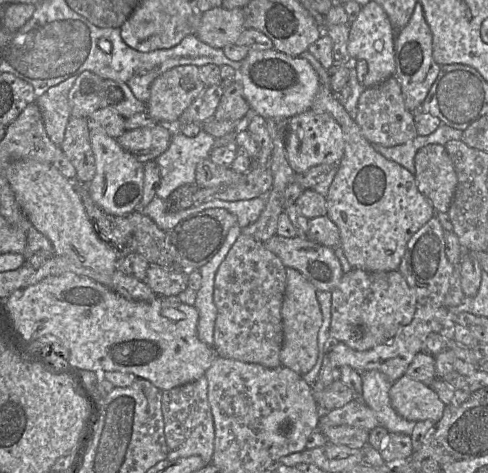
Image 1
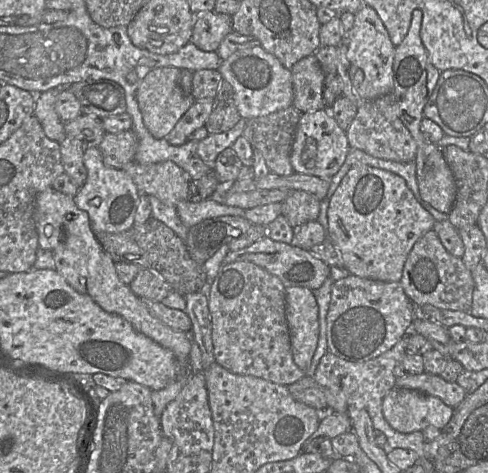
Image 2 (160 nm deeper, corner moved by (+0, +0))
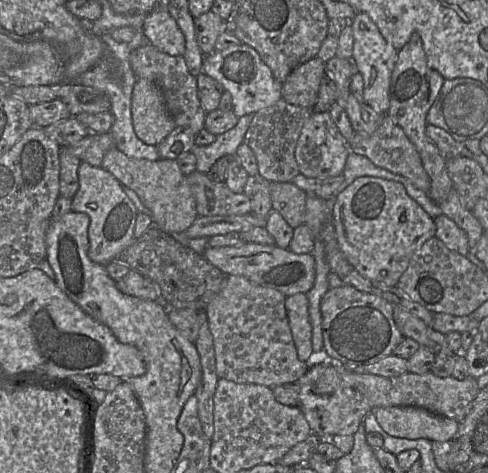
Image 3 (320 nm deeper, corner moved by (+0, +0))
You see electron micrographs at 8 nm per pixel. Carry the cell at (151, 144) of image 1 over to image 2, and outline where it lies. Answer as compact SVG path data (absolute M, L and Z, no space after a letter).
M132 129L119 133L105 133L97 146L104 164L119 169L135 160L138 139Z

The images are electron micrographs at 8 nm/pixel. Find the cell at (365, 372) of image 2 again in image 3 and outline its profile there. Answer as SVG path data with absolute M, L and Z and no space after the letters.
M317 363L309 367L308 371L296 382L299 384L299 408L308 421L311 433L319 436L320 441L331 439L335 435L354 435L358 430L363 418L372 411L372 407L366 398L357 390L346 387L338 388L332 394L316 394L313 387L318 378L323 374L325 368L332 363Z

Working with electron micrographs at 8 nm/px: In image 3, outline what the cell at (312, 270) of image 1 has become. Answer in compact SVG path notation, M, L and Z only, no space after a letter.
M245 242L241 246L207 247L202 255L226 275L243 276L253 283L276 289L286 297L306 294L315 281L315 260L311 254L295 254L277 245Z

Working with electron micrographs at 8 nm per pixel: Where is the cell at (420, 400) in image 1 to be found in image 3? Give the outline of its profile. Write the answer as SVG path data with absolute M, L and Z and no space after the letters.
M388 406L372 409L379 425L389 435L406 439L452 441L459 422L415 406Z

